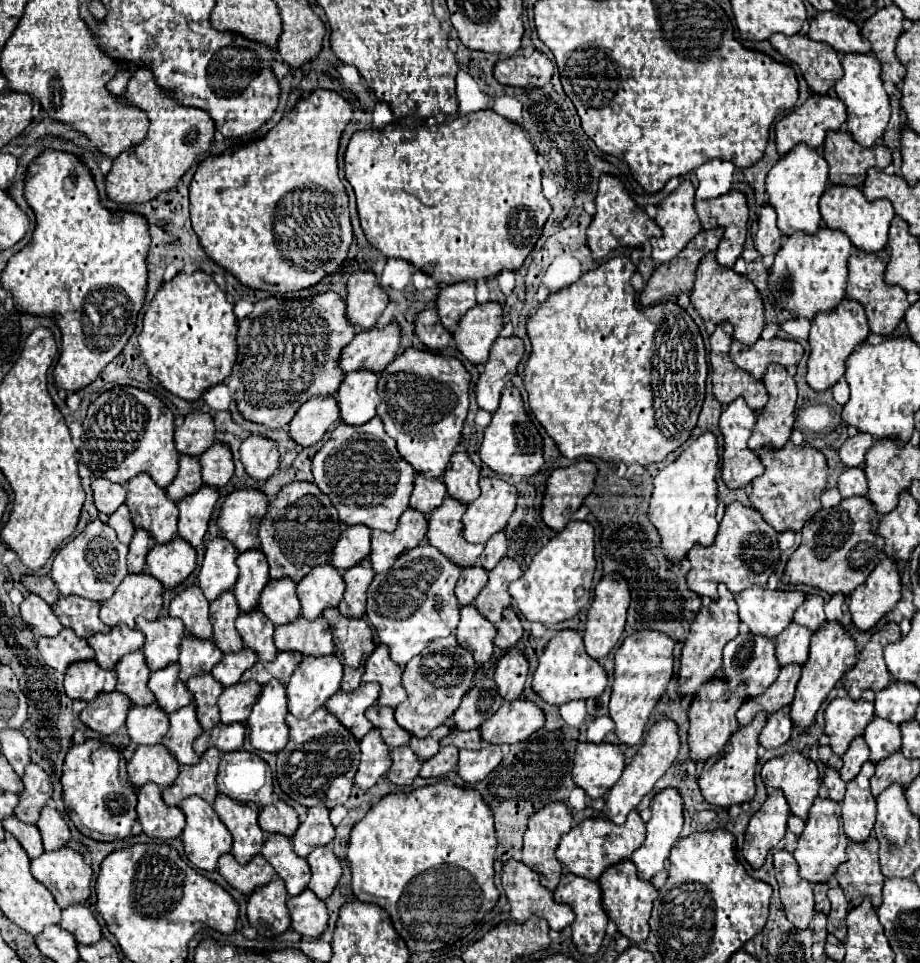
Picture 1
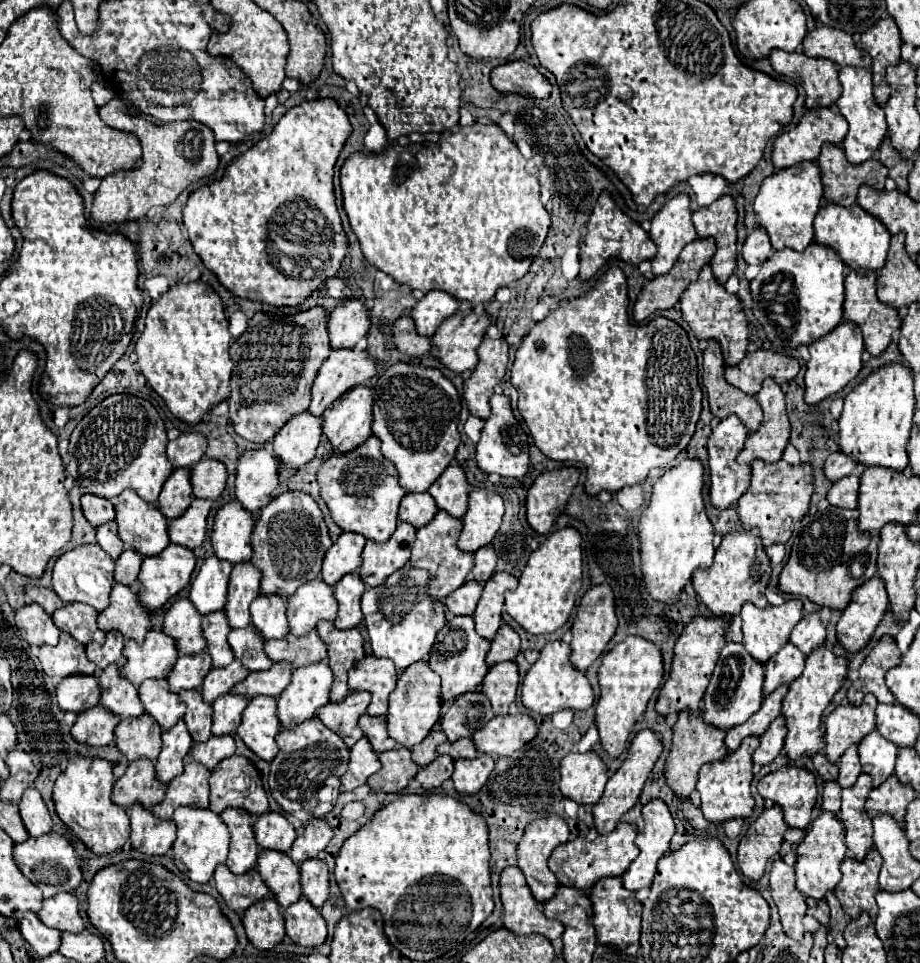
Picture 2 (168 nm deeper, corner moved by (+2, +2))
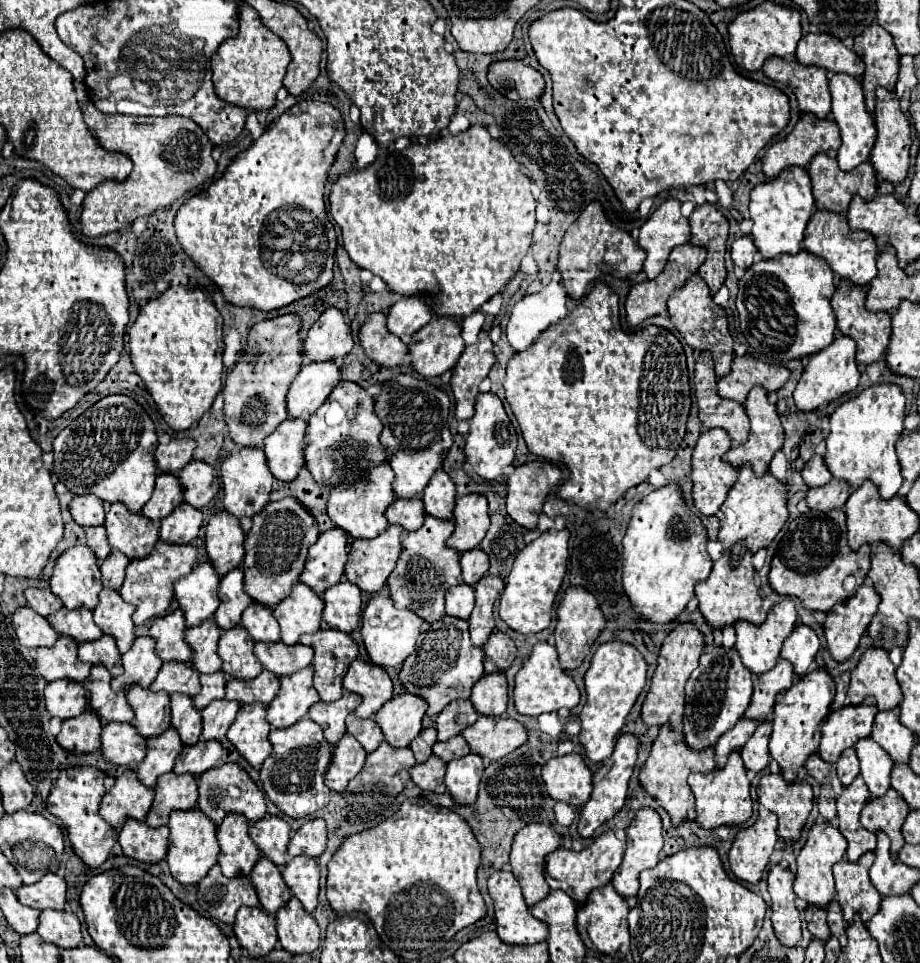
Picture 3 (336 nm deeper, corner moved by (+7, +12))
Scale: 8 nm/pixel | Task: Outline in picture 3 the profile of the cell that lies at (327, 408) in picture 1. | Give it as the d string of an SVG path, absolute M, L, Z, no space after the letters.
M287 418L277 426L273 434L265 438L265 458L269 472L279 482L293 482L303 468L303 448L305 448L305 428L303 420Z

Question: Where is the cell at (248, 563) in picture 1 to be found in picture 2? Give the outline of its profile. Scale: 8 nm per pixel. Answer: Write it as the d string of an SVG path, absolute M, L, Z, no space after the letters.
M250 562L234 564L230 584L228 584L228 602L226 616L232 628L246 628L250 624L250 604L260 594L260 578L262 572L254 568Z

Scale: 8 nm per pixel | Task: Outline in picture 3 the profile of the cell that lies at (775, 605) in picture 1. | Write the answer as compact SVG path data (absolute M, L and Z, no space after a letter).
M783 600L783 602L775 604L773 610L769 612L767 620L761 626L755 626L755 624L749 624L749 622L737 622L737 626L735 626L735 632L737 632L735 648L741 656L741 662L751 670L751 674L759 676L759 674L771 670L777 664L781 646L783 646L785 638L793 632L795 622L797 622L797 612L795 612L795 606L793 606L791 600Z

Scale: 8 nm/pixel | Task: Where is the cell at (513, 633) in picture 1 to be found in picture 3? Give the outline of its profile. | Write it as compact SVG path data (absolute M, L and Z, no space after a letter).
M493 632L483 650L485 650L485 660L483 660L485 674L505 672L513 664L517 654L513 640L503 632Z

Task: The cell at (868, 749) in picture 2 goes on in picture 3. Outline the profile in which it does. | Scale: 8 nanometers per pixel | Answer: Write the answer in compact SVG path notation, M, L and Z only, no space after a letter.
M863 738L857 742L855 750L861 762L861 776L871 792L871 798L885 796L885 792L891 788L889 778L893 760L889 754L885 754L885 750L881 750L881 746L877 746L877 742L873 742L873 738Z

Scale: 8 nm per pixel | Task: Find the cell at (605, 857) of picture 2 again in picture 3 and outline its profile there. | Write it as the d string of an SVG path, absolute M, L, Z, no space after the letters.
M605 832L599 838L595 838L595 842L581 850L581 852L571 852L565 848L559 848L555 852L551 852L547 856L547 874L545 880L553 890L563 890L565 894L569 894L575 902L587 902L591 890L601 888L605 884L611 882L613 872L621 866L623 860L623 852L625 852L625 842L617 840L613 832Z

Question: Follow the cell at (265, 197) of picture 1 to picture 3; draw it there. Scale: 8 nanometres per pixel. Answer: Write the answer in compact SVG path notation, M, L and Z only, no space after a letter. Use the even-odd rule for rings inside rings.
M313 100L301 102L299 106L293 106L291 110L281 114L269 126L269 130L265 130L259 140L255 140L245 152L237 154L217 182L211 182L211 186L203 194L193 196L179 208L175 216L175 232L179 244L183 246L185 254L197 264L197 268L217 284L229 304L271 312L281 306L289 306L305 296L311 296L311 292L317 292L331 284L337 240L333 224L329 222L325 212L323 196L325 182L343 136L345 128L337 108ZM295 228L313 228L313 236ZM309 258L313 258L311 282L303 278L305 270L309 270L311 266Z

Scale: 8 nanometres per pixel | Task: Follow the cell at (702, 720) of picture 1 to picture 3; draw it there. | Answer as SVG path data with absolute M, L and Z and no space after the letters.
M663 726L659 730L657 740L653 742L653 748L649 752L647 762L641 766L639 784L643 786L643 790L649 796L653 796L659 802L659 806L669 814L671 824L677 828L677 826L681 826L689 818L689 810L695 806L695 802L693 802L695 798L693 798L693 792L689 790L687 776L691 772L707 774L713 768L715 768L715 752L713 752L713 748L707 748L707 750L701 750L701 752L691 750L683 742L683 732L671 730L669 726Z

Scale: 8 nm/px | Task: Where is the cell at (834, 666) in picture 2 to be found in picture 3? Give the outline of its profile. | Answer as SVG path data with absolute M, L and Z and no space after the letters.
M815 670L795 680L791 690L783 692L777 698L775 714L773 714L773 734L769 740L769 754L773 760L777 760L781 768L781 776L789 784L797 780L797 770L805 764L805 760L817 752L821 744L821 724L831 712L833 696L835 696L833 678L823 670Z

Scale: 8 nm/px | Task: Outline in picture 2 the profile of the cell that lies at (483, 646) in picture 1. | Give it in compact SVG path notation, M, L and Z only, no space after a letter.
M452 616L442 632L436 636L434 650L430 652L430 668L442 678L442 700L452 702L456 696L474 692L488 672L486 652L490 642L476 634L474 616Z

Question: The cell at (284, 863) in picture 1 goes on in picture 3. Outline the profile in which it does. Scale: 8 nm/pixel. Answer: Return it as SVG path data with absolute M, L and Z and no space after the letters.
M261 858L257 862L257 866L253 868L251 882L257 890L261 908L271 916L275 916L275 912L281 906L285 906L285 902L289 902L289 898L291 898L291 890L283 882L279 868L273 862L269 862L267 858Z

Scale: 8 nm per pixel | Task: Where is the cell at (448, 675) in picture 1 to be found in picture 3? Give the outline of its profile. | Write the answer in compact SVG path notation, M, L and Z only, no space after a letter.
M413 694L393 696L375 716L373 720L381 726L385 740L395 748L407 748L413 738L421 732L421 720L425 716L427 704L423 698Z

